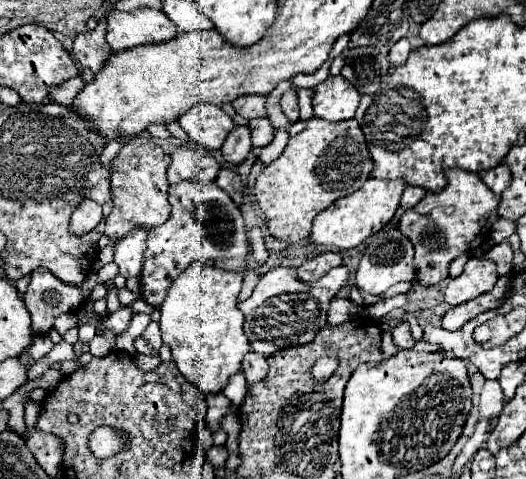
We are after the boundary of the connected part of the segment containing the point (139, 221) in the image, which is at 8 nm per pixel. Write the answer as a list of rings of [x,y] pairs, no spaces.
[[[137,136],[135,140],[127,142],[121,152],[111,160],[111,198],[113,198],[113,212],[105,220],[105,236],[109,238],[123,238],[133,228],[155,228],[161,226],[169,214],[171,204],[167,202],[167,168],[171,158],[151,142],[151,138]]]

